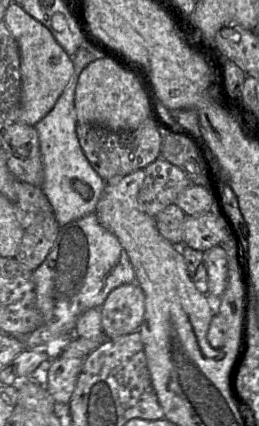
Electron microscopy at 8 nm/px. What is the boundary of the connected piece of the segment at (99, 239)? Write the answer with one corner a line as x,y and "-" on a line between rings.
94,213
76,219
61,227
54,246
44,262
33,271
36,306
42,316
42,324
30,334
20,337
25,349
46,348
51,341
75,336
79,316
92,308
101,308
108,295
117,287
135,282
136,275
127,252
118,238
105,229

